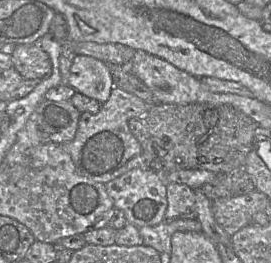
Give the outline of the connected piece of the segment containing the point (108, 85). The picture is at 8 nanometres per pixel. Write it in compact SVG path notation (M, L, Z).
M73 56L68 86L103 105L113 89L109 66L90 56Z

